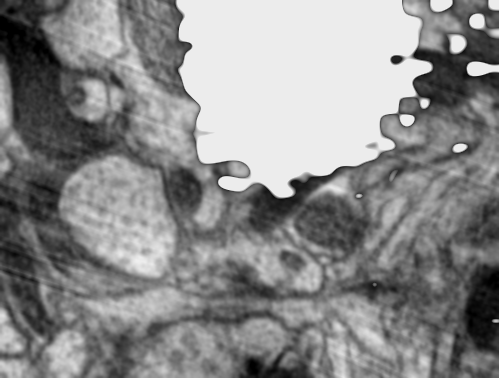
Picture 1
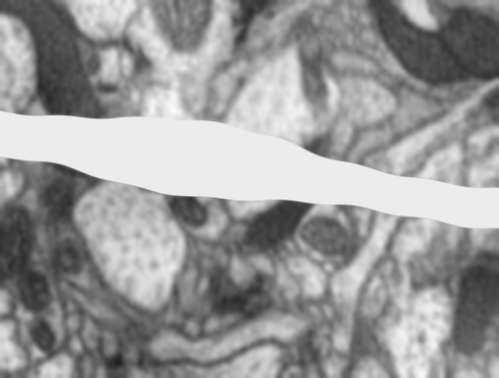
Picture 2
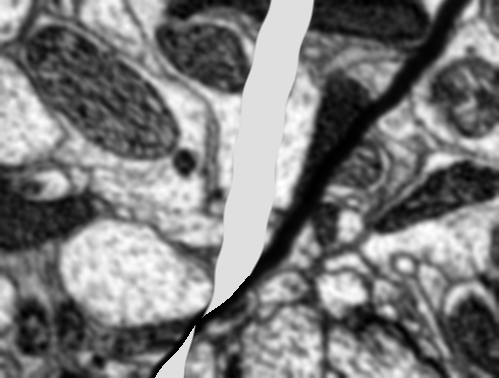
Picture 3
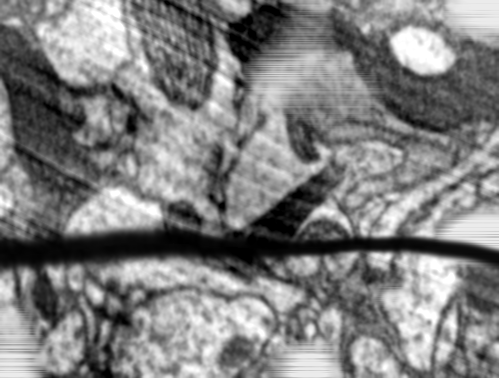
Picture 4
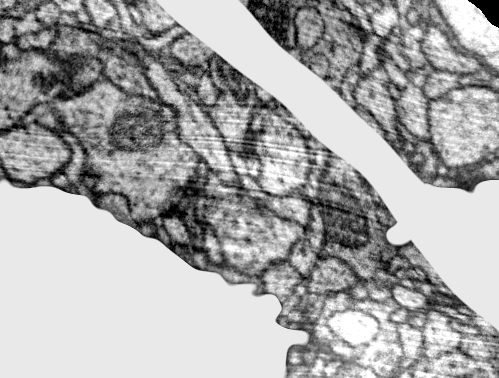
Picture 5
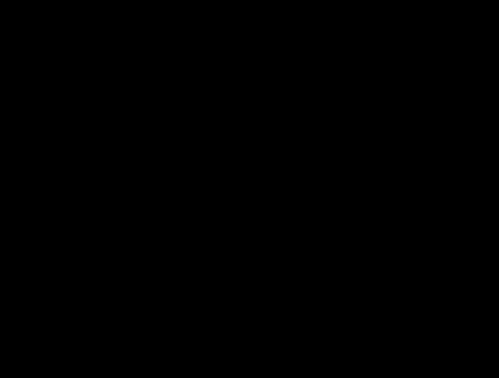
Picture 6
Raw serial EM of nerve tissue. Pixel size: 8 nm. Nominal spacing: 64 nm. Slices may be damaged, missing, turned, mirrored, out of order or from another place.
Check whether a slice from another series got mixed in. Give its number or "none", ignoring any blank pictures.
5

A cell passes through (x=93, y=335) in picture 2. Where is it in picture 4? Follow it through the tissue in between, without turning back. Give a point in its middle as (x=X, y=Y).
(x=97, y=296)

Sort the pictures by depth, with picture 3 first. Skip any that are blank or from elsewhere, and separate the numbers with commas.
3, 1, 4, 2

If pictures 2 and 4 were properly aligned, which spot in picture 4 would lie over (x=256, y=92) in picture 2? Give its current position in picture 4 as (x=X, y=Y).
(x=253, y=158)

